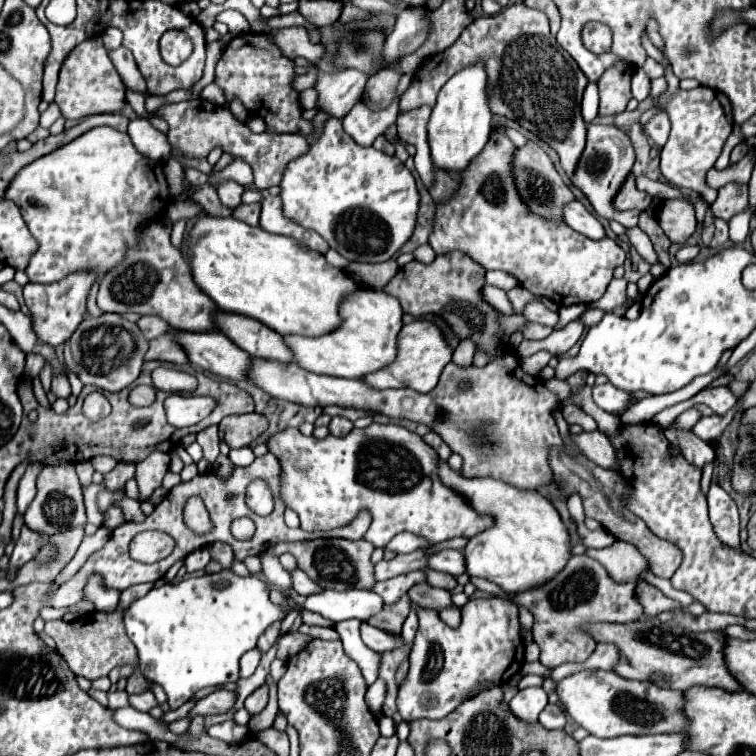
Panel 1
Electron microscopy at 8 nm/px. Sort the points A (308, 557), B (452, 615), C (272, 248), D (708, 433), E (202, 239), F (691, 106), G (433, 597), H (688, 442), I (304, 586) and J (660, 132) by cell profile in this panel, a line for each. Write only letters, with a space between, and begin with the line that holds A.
A
B
C E
D
F
G
H
I
J

